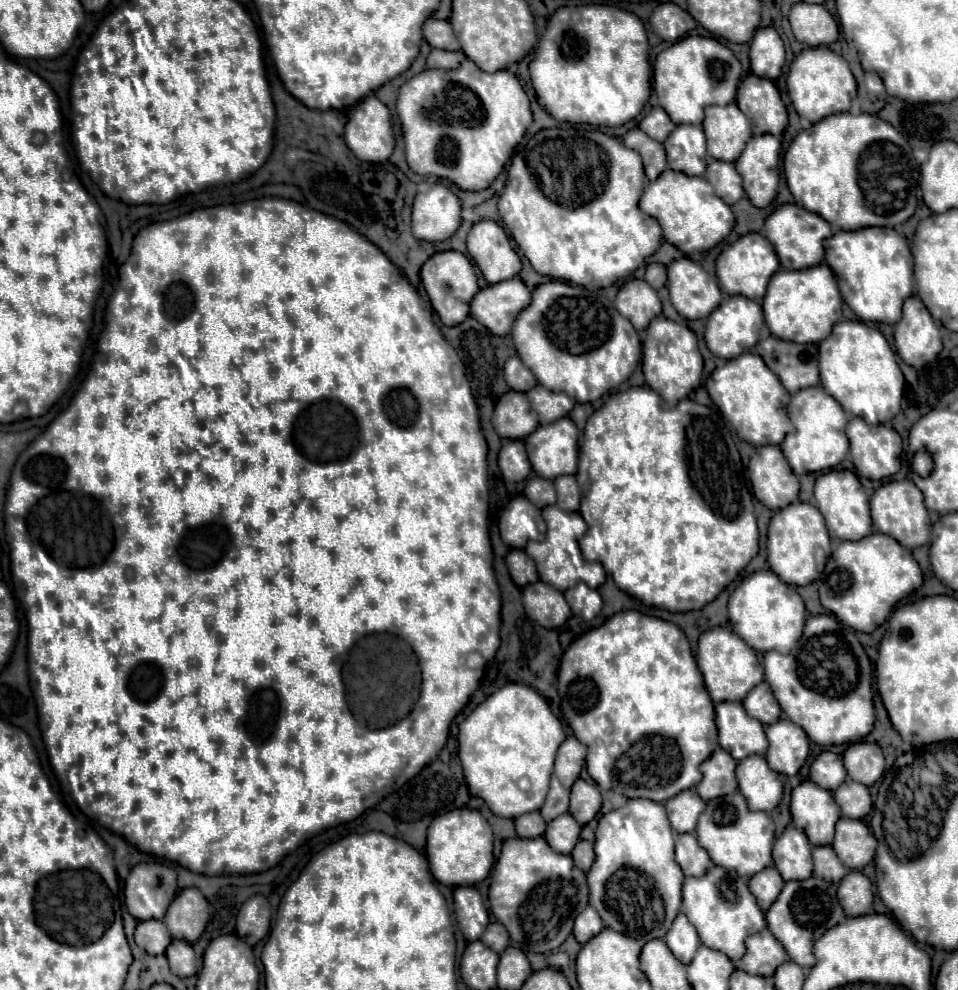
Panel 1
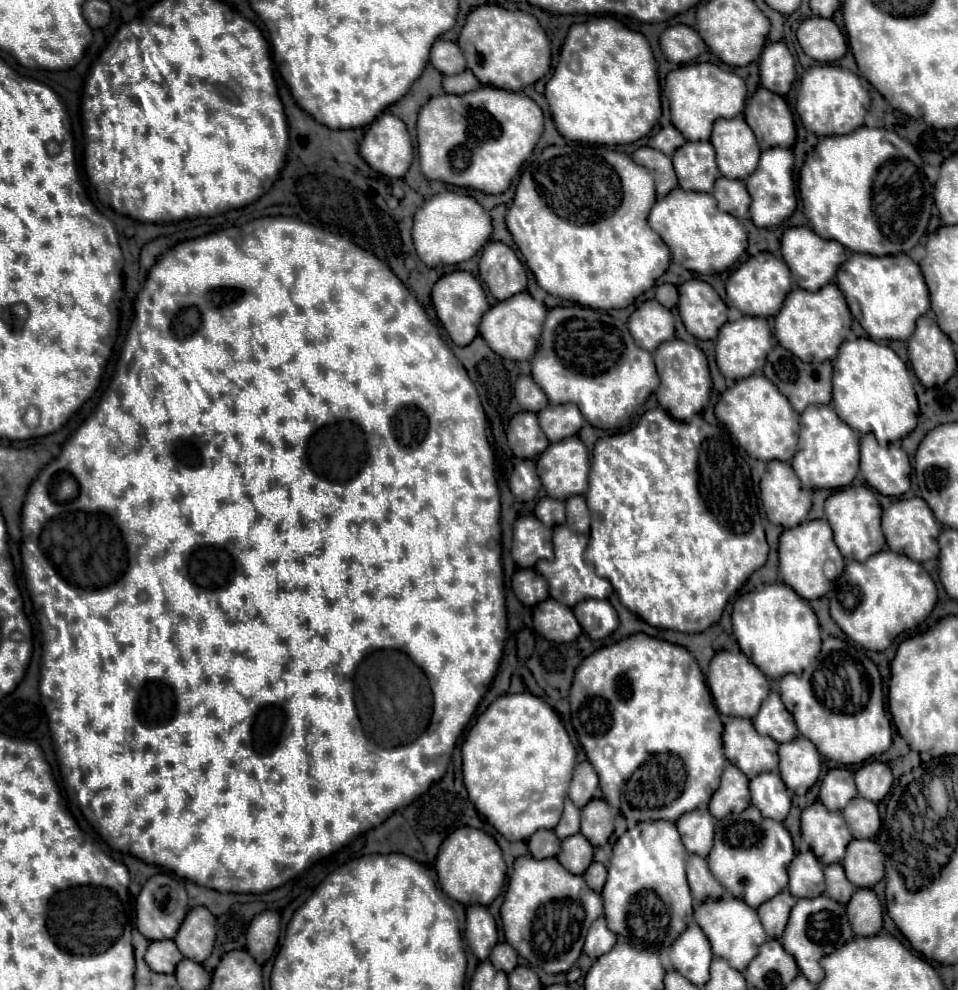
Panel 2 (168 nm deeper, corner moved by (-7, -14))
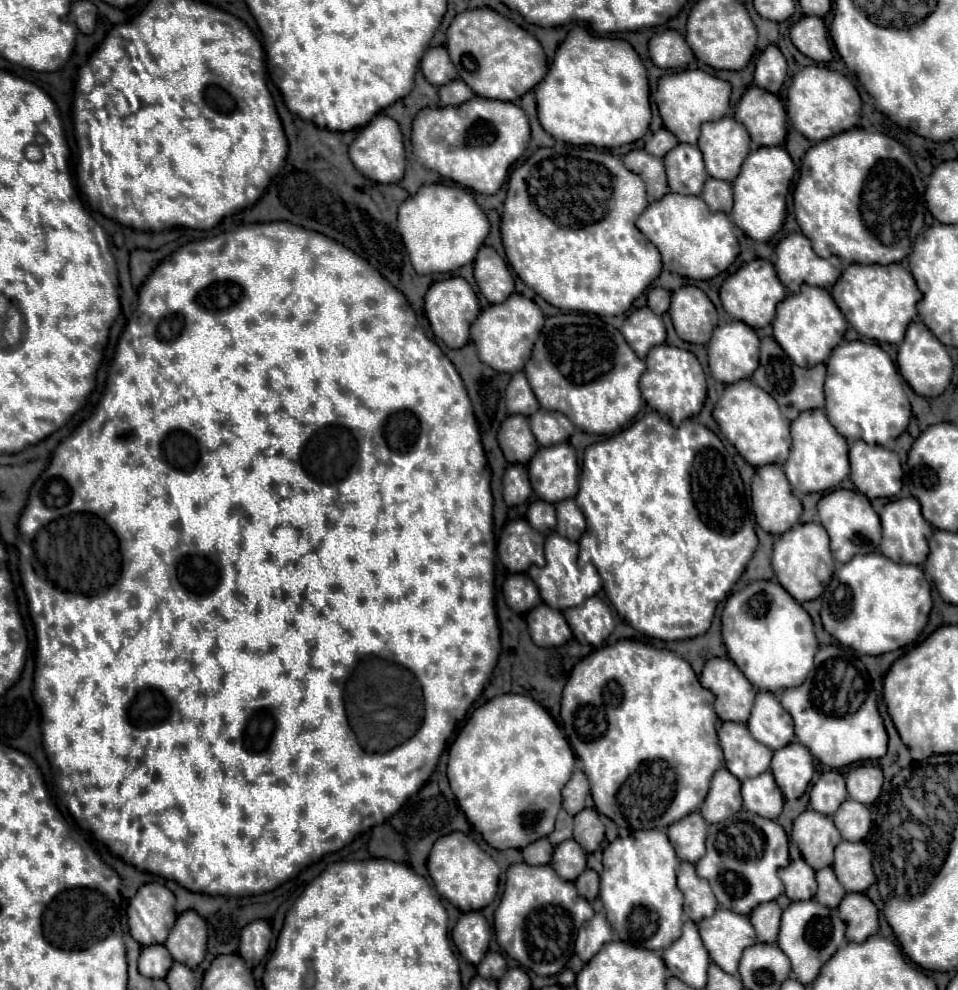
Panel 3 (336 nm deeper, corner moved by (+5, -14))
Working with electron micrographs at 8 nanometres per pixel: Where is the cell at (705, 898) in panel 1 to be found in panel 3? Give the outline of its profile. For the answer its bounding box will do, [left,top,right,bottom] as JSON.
[699,909,755,973]

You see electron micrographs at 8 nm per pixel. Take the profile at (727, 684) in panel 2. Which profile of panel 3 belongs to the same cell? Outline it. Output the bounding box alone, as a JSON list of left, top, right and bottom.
[699,659,757,723]

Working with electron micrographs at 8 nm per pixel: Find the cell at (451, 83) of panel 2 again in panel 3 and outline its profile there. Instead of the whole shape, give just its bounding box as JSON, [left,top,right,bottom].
[439,79,475,105]

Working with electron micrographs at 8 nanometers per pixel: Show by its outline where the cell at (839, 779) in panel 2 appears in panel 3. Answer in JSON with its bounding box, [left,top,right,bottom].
[811,771,845,815]

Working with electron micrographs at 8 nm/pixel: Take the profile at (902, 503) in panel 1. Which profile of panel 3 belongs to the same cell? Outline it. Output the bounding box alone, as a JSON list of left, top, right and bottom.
[879,497,933,565]

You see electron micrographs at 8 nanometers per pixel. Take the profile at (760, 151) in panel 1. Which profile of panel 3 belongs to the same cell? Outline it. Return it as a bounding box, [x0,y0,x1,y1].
[731,147,795,243]

